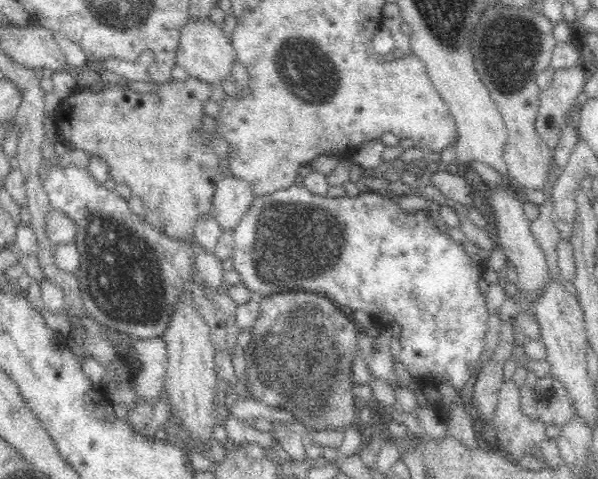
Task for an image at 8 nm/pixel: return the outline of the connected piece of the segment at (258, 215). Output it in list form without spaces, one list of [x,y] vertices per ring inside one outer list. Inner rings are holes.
[[[293,184],[287,189],[256,197],[251,202],[247,214],[243,217],[241,224],[237,225],[234,234],[234,255],[233,263],[235,271],[241,274],[241,281],[252,291],[257,298],[272,296],[273,294],[285,292],[311,292],[319,294],[331,300],[338,308],[349,307],[355,311],[356,309],[365,310],[372,314],[373,320],[377,326],[387,326],[394,322],[401,325],[400,345],[401,350],[397,359],[404,365],[404,369],[415,377],[420,383],[425,381],[445,380],[457,389],[463,387],[469,376],[472,374],[476,364],[478,363],[480,353],[483,349],[483,340],[485,337],[487,317],[486,294],[481,292],[477,285],[477,279],[482,272],[482,265],[477,265],[467,253],[463,250],[462,244],[451,240],[447,236],[447,232],[443,233],[434,225],[432,218],[427,211],[416,212],[415,214],[407,213],[401,210],[399,204],[391,202],[383,198],[382,193],[365,192],[360,193],[356,198],[339,198],[333,200],[328,197],[313,197],[305,186],[299,187]]]

